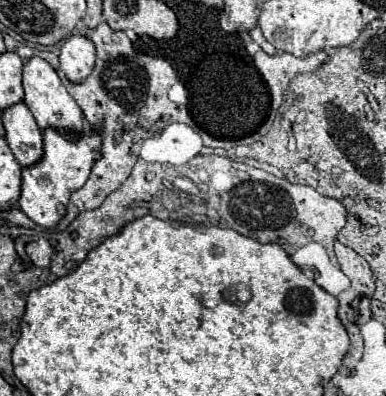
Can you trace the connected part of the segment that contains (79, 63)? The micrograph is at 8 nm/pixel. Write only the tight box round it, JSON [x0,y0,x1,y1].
[59,35,95,81]

